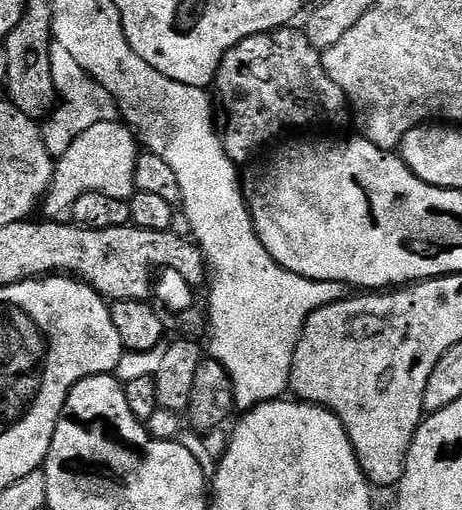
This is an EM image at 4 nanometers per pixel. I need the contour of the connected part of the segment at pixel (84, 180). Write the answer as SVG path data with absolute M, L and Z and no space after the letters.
M106 119L89 123L62 148L55 165L55 176L41 203L48 220L59 221L70 216L77 197L85 193L109 193L111 197L130 200L137 191L137 172L141 150L135 140L136 132L126 122Z

